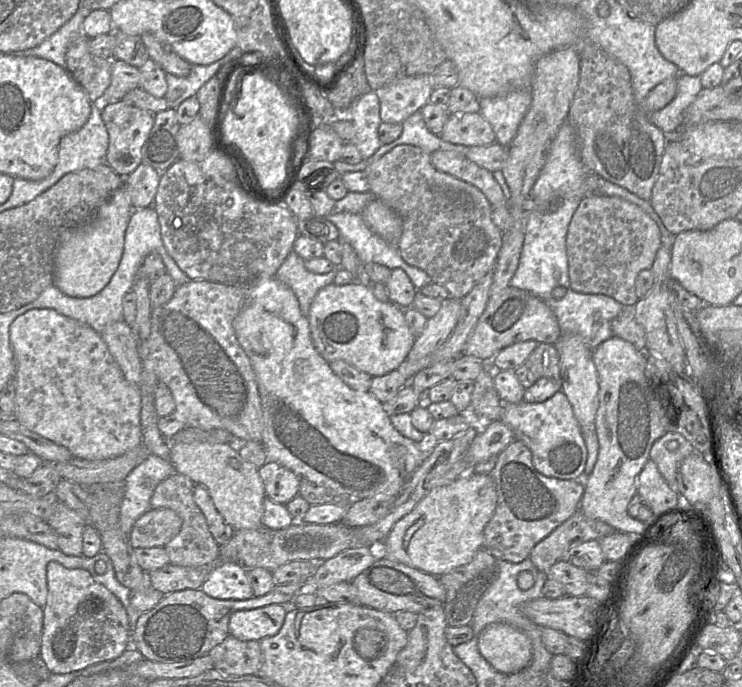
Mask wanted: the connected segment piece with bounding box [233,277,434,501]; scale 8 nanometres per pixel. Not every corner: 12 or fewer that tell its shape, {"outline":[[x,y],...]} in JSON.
{"outline":[[276,277],[233,327],[267,461],[357,501],[397,497],[403,436],[316,350]]}

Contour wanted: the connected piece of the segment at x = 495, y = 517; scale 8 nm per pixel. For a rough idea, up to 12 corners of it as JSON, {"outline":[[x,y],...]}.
{"outline":[[512,441],[490,475],[497,505],[483,548],[528,558],[572,516],[581,480],[538,472]]}

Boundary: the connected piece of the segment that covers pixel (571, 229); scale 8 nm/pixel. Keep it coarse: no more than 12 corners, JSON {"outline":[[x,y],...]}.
{"outline":[[616,196],[581,200],[568,227],[572,289],[634,306],[658,225]]}

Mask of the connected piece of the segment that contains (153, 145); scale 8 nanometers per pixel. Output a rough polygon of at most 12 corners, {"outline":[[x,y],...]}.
{"outline":[[176,109],[156,113],[142,164],[163,173],[179,160]]}

